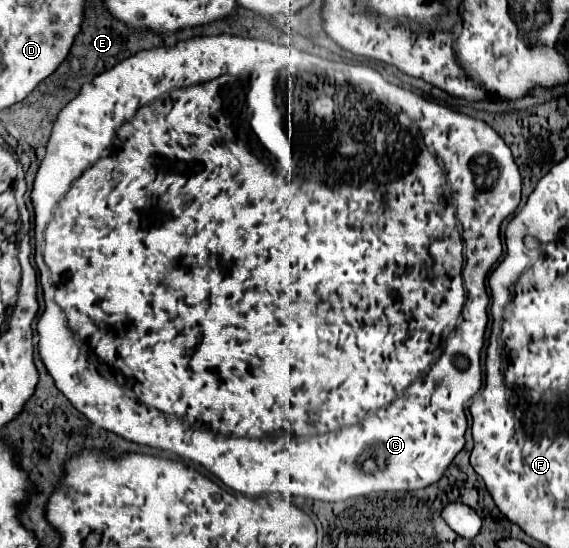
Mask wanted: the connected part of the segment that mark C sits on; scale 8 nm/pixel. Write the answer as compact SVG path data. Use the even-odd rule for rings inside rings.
M231 34L195 36L189 40L181 40L175 46L141 50L135 56L119 62L111 70L95 76L89 84L85 84L81 88L79 96L75 100L71 100L59 112L59 116L53 124L53 134L49 138L47 154L43 158L39 172L37 172L37 178L35 178L31 200L33 200L35 218L34 237L36 240L39 238L43 240L43 252L39 250L39 254L41 254L41 262L45 264L45 270L39 270L39 274L41 274L39 278L43 284L45 306L47 306L37 322L37 334L39 334L37 350L39 350L39 356L45 364L47 372L53 376L57 388L93 424L99 424L101 428L115 432L115 434L123 436L125 440L153 446L159 450L167 450L167 452L173 452L185 460L197 462L203 468L207 468L209 472L213 472L233 492L241 492L247 496L289 494L289 496L305 496L305 498L323 500L323 502L341 502L341 500L355 498L355 496L367 496L371 492L425 488L429 484L435 484L443 476L443 472L451 464L451 460L463 450L463 446L465 446L463 436L465 436L465 428L467 428L465 404L475 392L479 392L481 380L483 380L481 378L481 348L485 342L485 328L489 322L489 316L487 316L489 298L485 292L485 278L487 278L487 272L491 270L493 262L497 262L501 256L499 226L507 216L511 216L517 210L519 200L521 200L521 176L519 176L519 168L513 160L513 154L511 154L509 146L503 142L503 138L491 126L487 126L484 121L475 120L471 116L465 116L465 114L449 110L449 108L443 108L437 102L430 101L424 95L411 90L391 86L369 66L361 66L361 64L349 66L343 62L329 60L329 64L309 64L309 72L301 72L301 68L297 68L297 64L293 64L293 56L289 56L289 52L285 52L285 44L271 44L271 42L261 42L255 38L239 38L239 36L231 36ZM257 64L281 64L281 68L277 68L277 88L281 88L281 104L285 104L285 112L281 112L281 132L283 132L281 136L273 136L273 128L257 128L257 124L253 124L253 112L249 112L249 104L245 104L245 92L249 92L249 72L253 72L253 68L257 68ZM145 224L149 224L149 240L145 240Z

